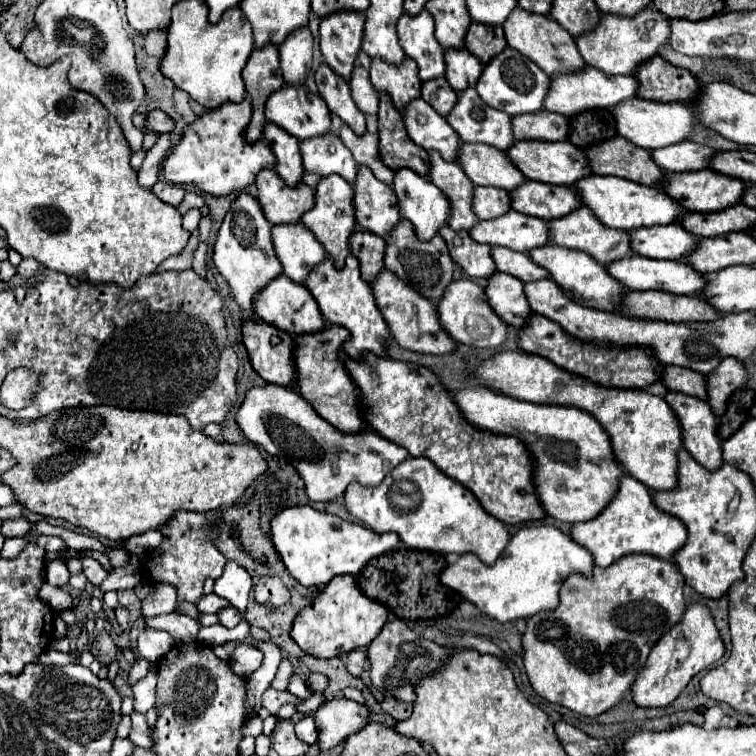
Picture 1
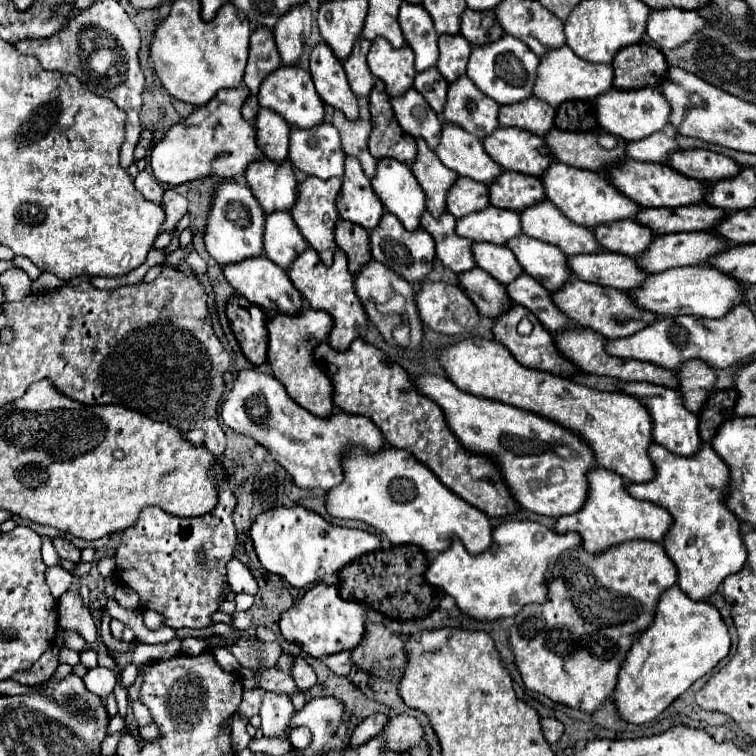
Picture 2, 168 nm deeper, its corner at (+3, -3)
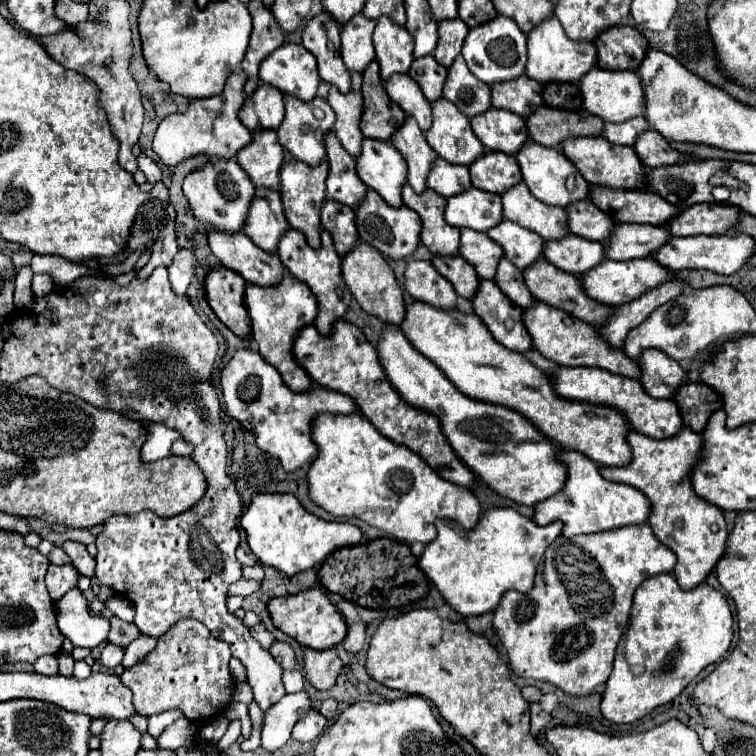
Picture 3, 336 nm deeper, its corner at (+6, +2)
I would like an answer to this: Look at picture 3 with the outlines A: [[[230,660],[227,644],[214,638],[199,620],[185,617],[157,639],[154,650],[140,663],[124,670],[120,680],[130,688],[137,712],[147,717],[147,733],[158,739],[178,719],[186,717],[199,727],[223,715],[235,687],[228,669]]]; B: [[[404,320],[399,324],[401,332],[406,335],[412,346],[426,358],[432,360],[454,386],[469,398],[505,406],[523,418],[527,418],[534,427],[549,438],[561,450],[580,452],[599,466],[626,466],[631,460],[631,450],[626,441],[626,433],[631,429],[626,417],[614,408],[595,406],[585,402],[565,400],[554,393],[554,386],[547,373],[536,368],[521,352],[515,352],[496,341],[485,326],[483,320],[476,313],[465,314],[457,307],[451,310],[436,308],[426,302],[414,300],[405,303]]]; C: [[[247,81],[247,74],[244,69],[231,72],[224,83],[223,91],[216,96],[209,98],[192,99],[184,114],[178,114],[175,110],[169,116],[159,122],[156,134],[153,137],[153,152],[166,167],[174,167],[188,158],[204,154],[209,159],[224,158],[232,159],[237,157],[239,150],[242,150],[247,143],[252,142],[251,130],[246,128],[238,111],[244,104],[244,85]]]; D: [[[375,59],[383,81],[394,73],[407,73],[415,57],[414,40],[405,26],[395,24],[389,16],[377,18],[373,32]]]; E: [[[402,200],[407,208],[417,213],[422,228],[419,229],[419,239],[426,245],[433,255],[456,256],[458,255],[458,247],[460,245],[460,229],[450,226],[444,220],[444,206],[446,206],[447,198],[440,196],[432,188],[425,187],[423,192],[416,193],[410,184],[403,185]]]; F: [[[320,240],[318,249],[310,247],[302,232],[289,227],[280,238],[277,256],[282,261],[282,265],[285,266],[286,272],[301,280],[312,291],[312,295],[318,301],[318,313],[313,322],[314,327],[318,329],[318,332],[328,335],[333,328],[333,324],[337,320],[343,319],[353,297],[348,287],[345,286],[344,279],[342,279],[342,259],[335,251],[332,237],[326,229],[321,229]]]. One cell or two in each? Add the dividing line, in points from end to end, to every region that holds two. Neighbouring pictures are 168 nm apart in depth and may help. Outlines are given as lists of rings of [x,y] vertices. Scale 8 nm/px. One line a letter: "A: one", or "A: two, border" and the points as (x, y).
A: two, border (185, 716), (180, 708), (170, 708), (147, 717)
B: one
C: one
D: one
E: one
F: one

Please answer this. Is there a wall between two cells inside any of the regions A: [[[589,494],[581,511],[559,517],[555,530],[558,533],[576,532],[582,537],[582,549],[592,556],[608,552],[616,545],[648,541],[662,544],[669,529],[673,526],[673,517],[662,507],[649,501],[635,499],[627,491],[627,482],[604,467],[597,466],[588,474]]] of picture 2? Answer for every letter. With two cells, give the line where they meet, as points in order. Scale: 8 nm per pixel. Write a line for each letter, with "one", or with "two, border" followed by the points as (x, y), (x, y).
A: one

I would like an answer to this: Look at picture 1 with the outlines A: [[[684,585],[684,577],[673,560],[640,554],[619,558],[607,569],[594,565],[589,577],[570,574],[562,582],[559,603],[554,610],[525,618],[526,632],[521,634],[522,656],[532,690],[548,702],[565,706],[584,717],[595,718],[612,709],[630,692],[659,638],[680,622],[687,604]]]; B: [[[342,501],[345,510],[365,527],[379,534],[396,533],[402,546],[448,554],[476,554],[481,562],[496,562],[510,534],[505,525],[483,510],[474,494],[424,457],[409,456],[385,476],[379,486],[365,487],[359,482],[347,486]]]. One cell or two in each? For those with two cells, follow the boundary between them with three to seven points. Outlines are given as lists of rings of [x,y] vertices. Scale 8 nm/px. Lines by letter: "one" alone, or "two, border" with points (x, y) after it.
A: one
B: one

